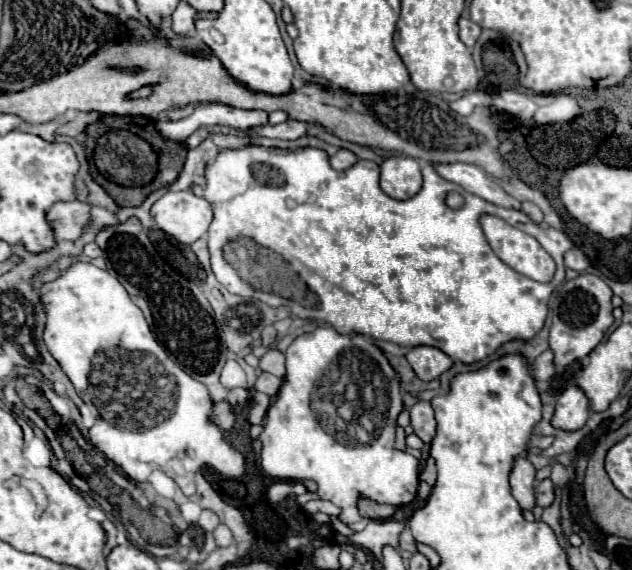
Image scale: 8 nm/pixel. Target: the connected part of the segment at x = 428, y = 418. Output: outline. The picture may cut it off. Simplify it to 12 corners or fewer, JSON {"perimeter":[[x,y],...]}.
{"perimeter":[[430,402],[410,408],[414,434],[430,444],[436,436],[436,418]]}

